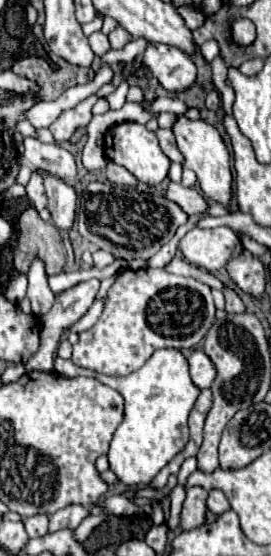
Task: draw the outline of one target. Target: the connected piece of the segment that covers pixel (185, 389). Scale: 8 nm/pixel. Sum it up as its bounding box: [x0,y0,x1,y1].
[55,348,201,486]

